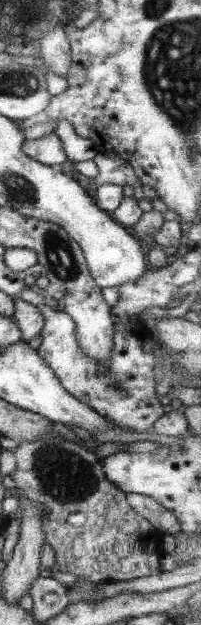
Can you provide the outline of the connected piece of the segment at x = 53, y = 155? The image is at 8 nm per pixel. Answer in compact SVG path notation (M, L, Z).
M54 134L39 139L24 140L21 150L28 157L50 167L60 168L68 162L66 152L58 136Z

